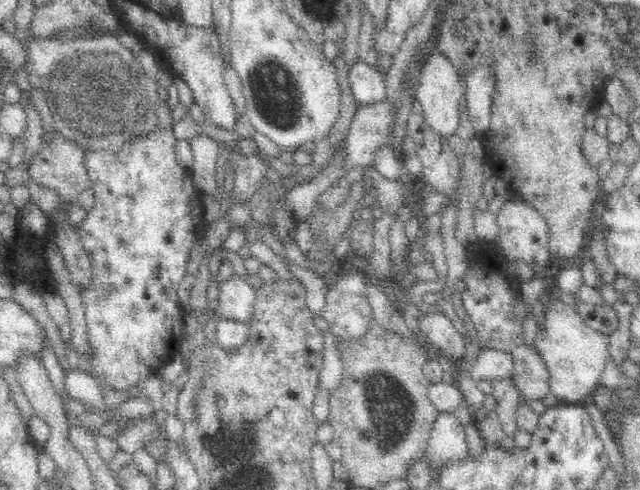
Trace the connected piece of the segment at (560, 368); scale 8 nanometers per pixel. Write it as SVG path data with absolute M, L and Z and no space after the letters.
M553 297L548 304L545 304L541 327L535 337L535 346L549 371L550 393L562 404L581 405L590 401L592 391L601 384L600 377L608 360L608 336L589 328L575 307L566 305L560 299Z

